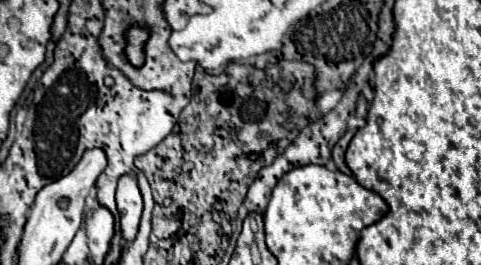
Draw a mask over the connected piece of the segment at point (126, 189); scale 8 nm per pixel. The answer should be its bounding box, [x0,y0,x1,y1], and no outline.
[116,173,142,243]

